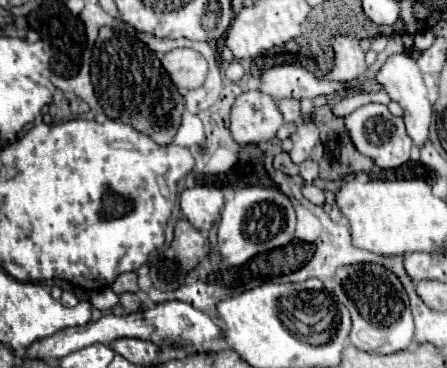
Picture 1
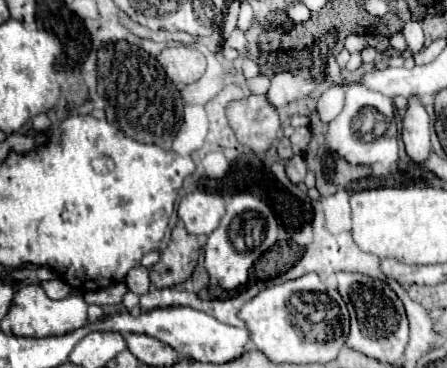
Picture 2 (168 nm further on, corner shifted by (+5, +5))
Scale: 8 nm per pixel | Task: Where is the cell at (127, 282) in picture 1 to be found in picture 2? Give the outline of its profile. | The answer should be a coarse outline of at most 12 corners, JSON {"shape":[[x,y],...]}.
{"shape":[[134,267],[124,279],[126,287],[144,295],[150,289],[148,269]]}

